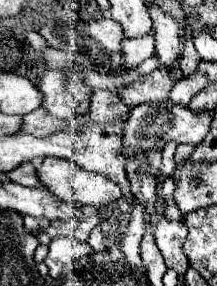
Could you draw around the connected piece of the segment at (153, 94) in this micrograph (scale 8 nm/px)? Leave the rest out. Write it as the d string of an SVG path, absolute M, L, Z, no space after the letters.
M159 68L159 70L151 72L149 76L141 76L139 80L135 80L127 88L123 88L119 96L123 98L123 102L129 108L139 106L139 104L167 102L173 84L175 84L175 78L173 78L171 70Z

